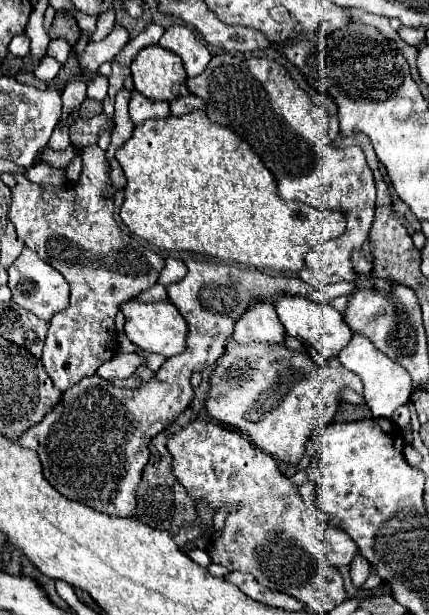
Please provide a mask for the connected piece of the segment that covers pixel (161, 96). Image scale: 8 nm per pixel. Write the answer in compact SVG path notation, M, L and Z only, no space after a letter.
M160 45L144 47L130 65L134 89L152 101L172 101L190 95L186 89L186 71L176 53Z

